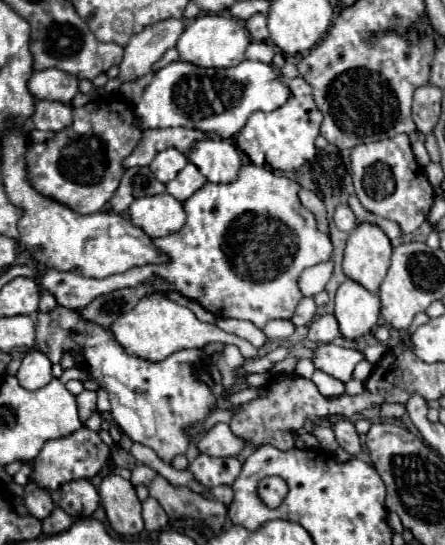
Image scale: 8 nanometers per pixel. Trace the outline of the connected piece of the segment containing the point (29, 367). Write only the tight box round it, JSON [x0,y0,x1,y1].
[17,351,53,391]

